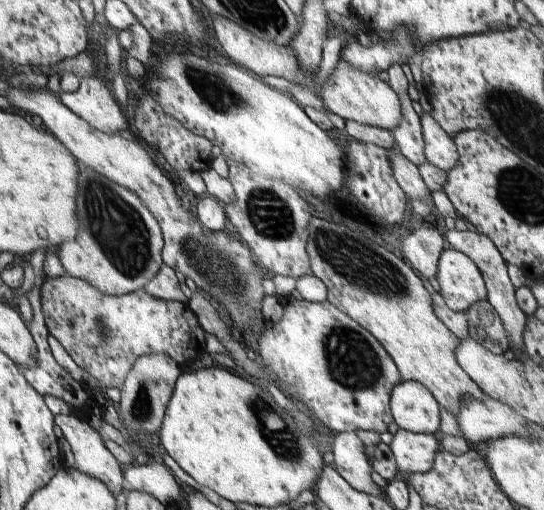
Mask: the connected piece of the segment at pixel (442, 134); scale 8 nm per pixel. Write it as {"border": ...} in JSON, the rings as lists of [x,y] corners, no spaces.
{"border":[[[423,112],[420,122],[427,162],[446,173],[451,171],[459,163],[460,158],[454,138],[435,121],[434,116],[430,113]]]}

